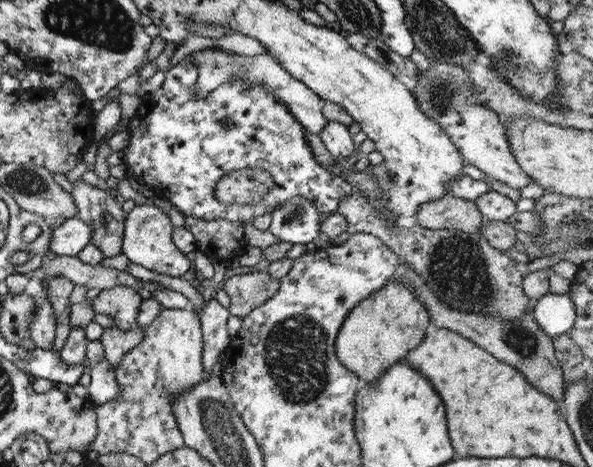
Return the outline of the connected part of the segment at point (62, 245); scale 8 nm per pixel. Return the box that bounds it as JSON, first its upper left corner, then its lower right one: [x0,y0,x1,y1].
[47,216,91,257]

